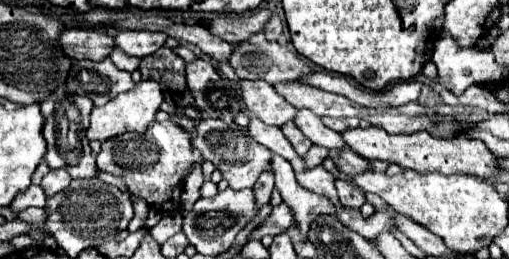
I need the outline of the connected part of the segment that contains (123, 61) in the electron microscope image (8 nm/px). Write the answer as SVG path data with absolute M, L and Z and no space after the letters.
M113 49L113 53L111 53L111 57L109 57L117 67L121 67L121 69L125 69L125 71L129 71L129 73L133 73L137 67L139 67L139 59L137 57L129 57L129 55L125 55L121 49Z

